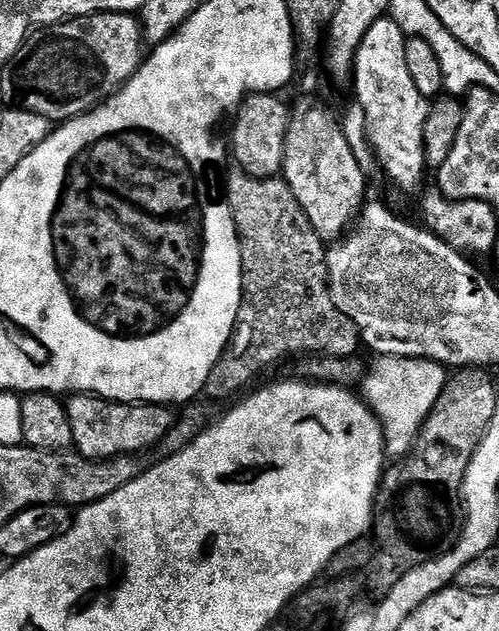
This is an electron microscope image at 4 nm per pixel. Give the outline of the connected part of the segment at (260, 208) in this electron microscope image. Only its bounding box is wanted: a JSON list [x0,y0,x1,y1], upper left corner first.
[205,171,361,402]

